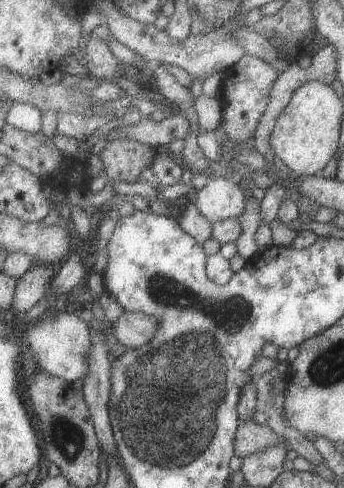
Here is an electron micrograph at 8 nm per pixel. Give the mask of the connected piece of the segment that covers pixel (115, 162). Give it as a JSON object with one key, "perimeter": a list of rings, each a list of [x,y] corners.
{"perimeter":[[[110,139],[106,149],[100,157],[104,159],[104,165],[111,181],[134,183],[140,181],[142,167],[150,166],[155,159],[156,149],[151,146],[135,143],[134,141]]]}

